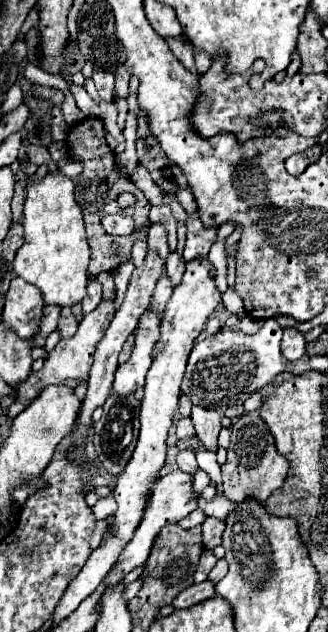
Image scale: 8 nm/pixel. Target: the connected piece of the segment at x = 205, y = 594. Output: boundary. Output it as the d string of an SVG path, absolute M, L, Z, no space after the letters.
M205 580L201 584L193 584L189 588L185 588L175 600L173 600L173 606L175 608L189 608L189 606L195 606L197 602L203 602L203 600L209 600L215 596L215 586Z

